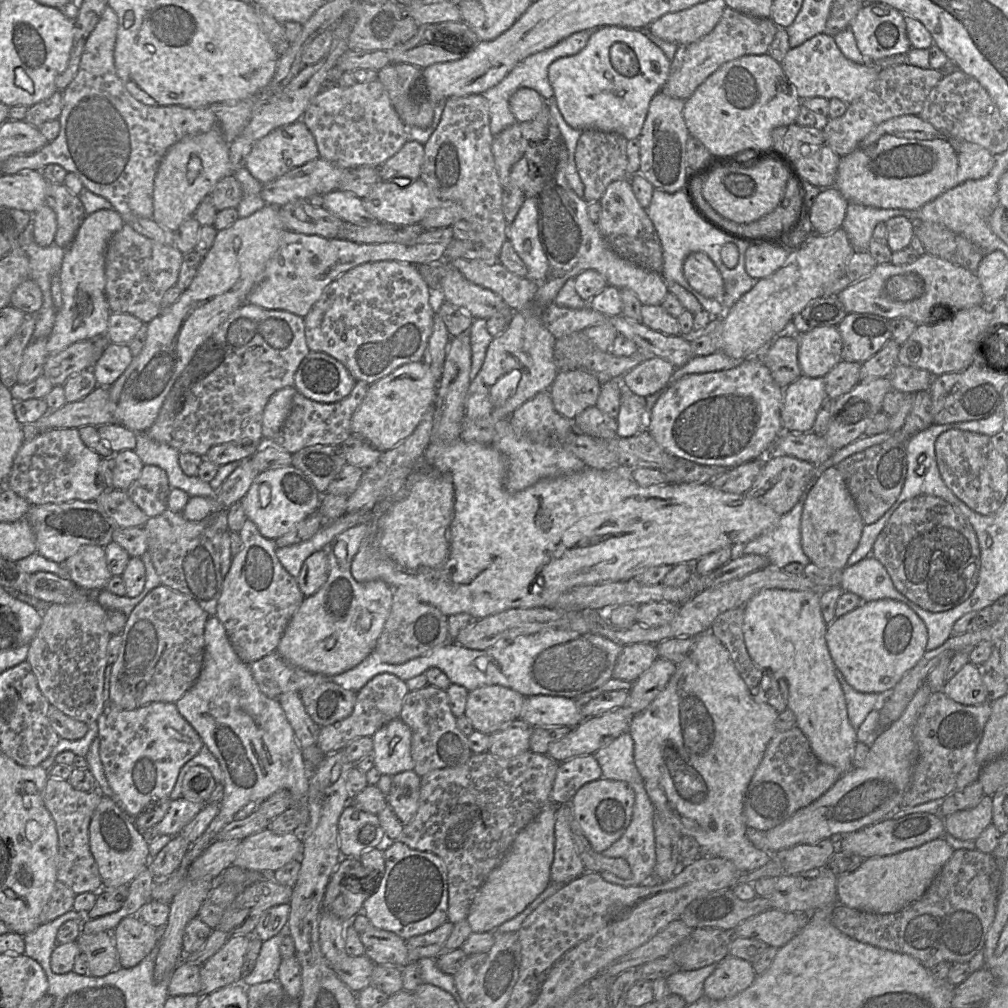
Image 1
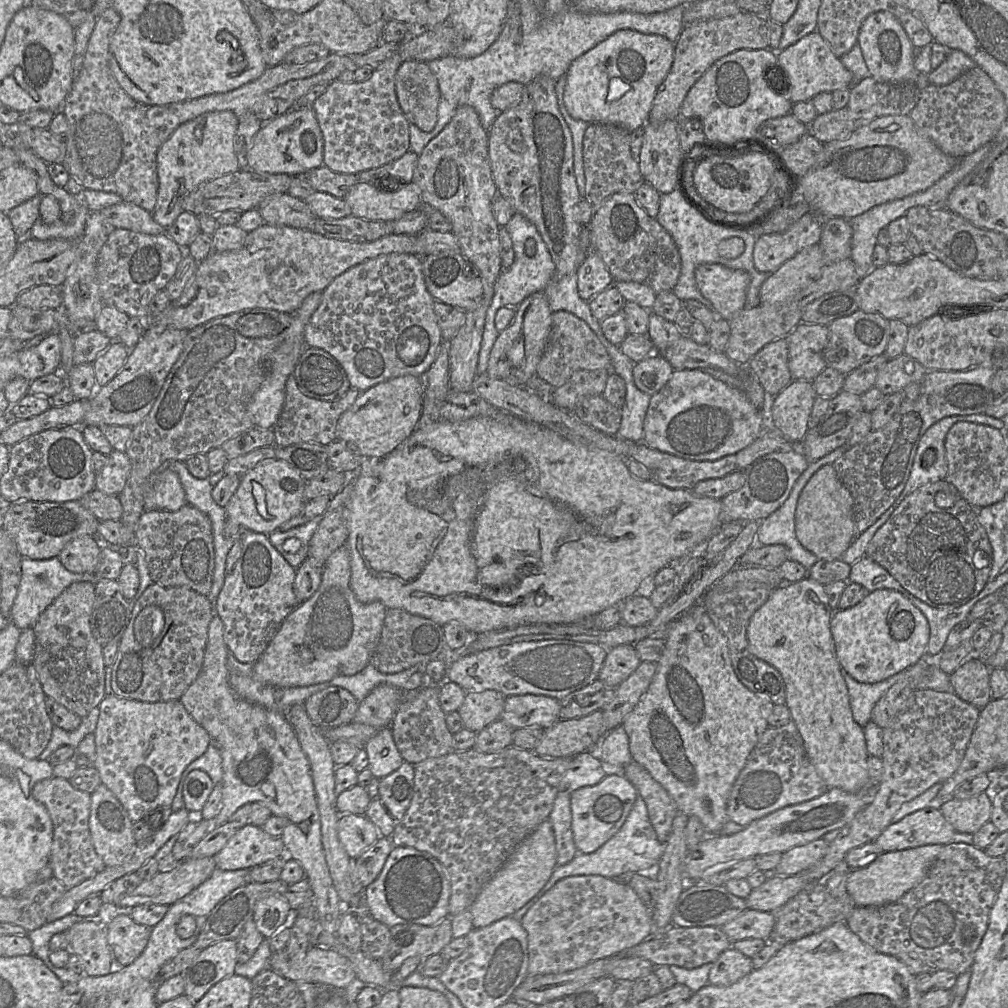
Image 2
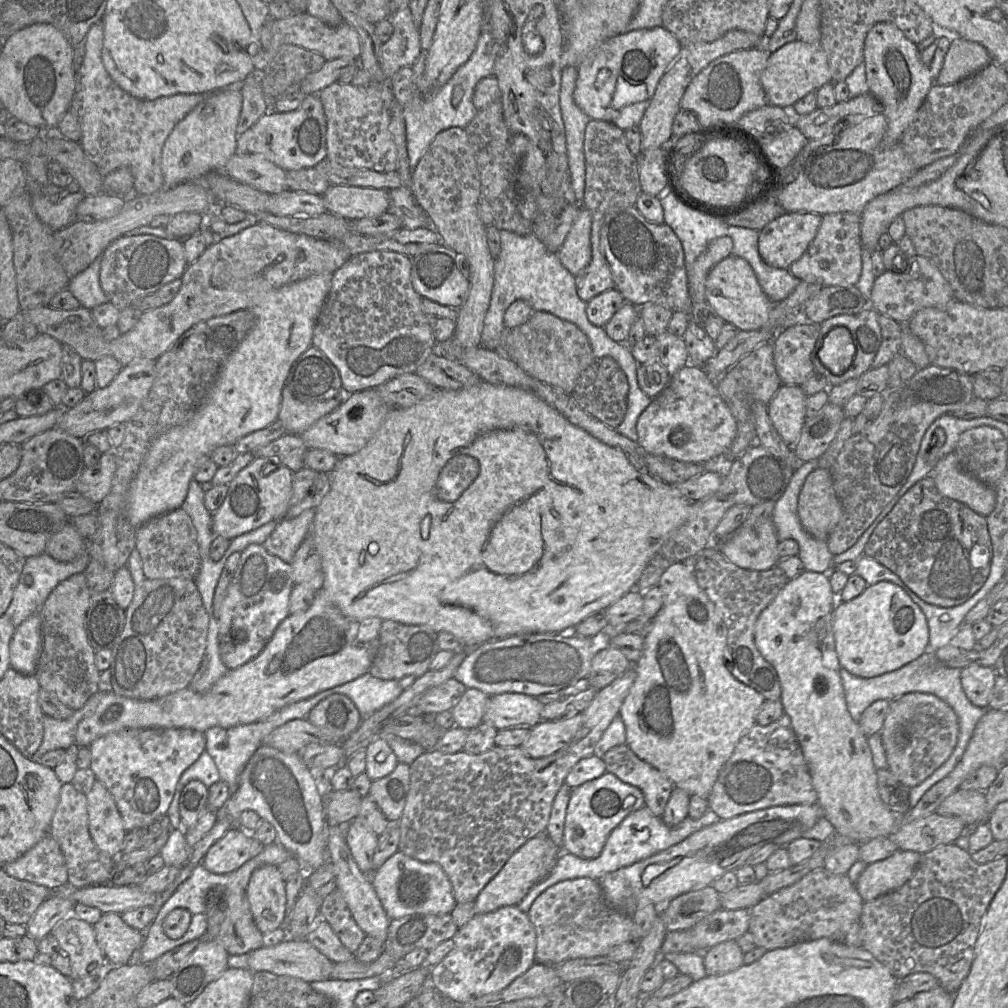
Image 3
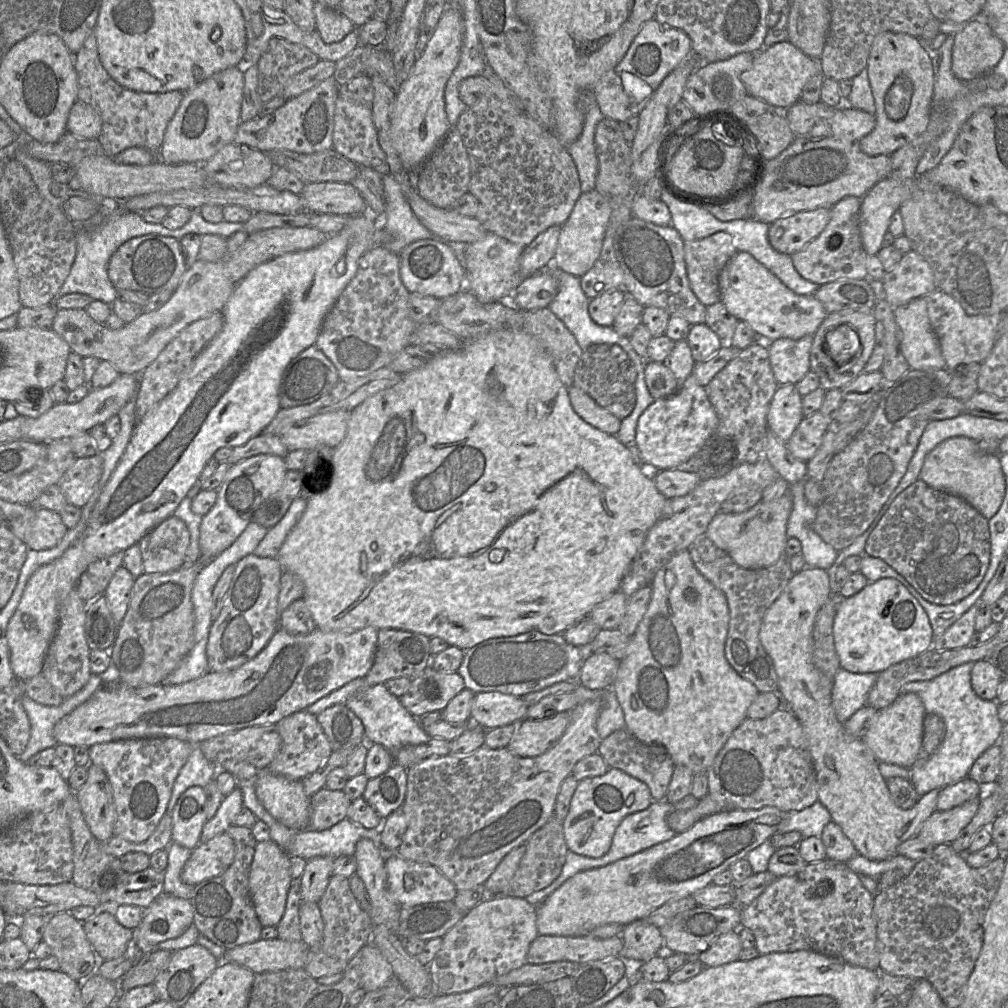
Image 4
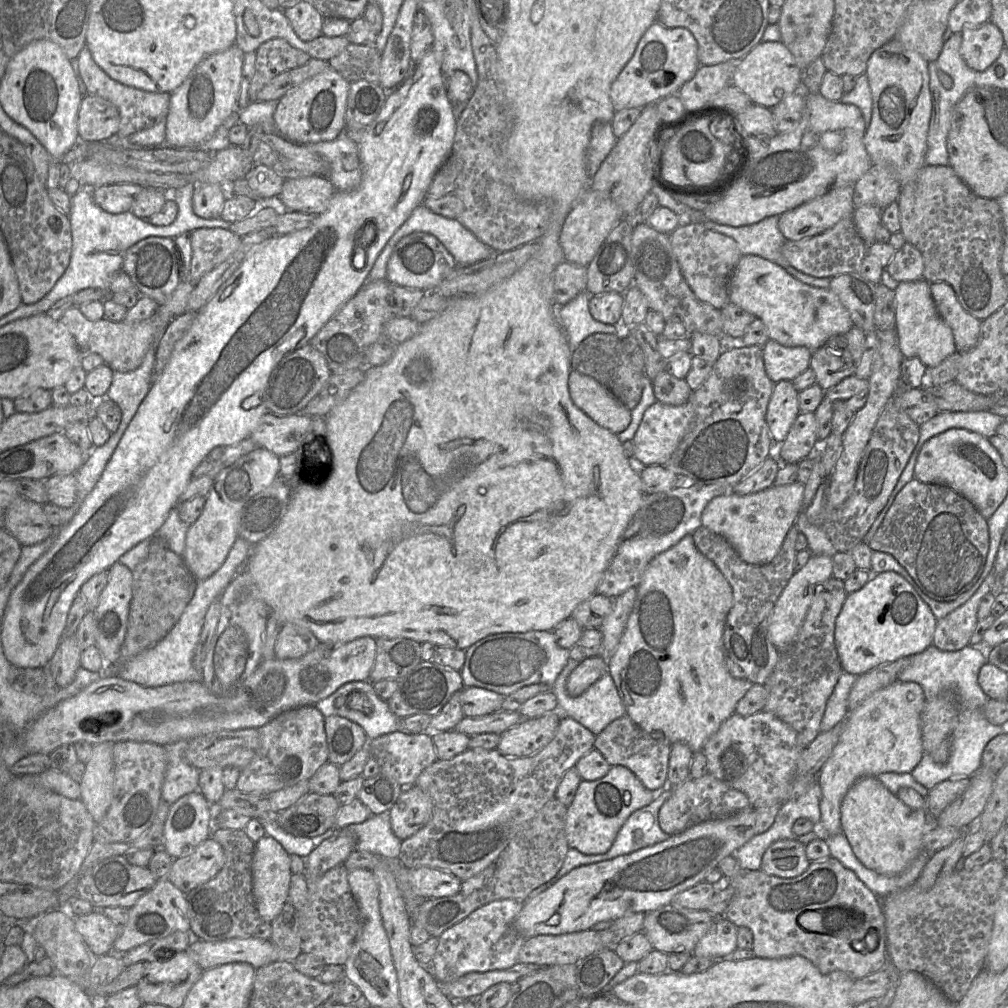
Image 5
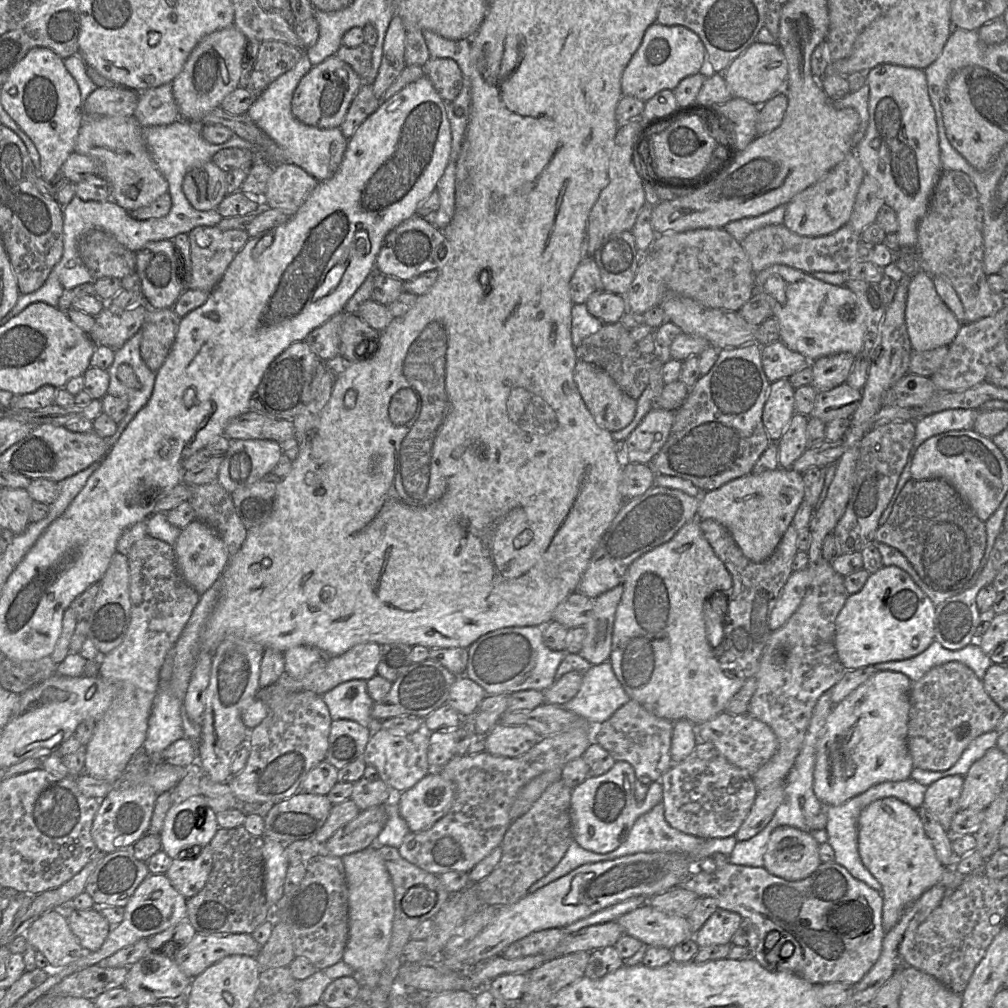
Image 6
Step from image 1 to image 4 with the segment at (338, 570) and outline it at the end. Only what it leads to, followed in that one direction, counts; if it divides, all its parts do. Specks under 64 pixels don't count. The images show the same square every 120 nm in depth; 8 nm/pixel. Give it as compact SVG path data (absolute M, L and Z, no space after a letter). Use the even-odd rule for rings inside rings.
M372 626L352 633L315 629L303 635L291 635L278 628L257 656L234 670L208 672L178 685L157 684L135 688L121 681L102 681L88 700L56 723L53 735L58 744L72 747L155 737L172 737L198 745L210 738L243 728L276 724L293 713L305 710L348 682L365 677L375 659L377 637L378 629Z

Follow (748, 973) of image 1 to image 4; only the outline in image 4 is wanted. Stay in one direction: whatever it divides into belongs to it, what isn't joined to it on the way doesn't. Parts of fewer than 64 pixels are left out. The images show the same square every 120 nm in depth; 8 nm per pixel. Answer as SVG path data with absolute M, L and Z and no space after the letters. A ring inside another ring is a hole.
M738 930L717 937L710 946L697 955L697 961L703 967L717 967L737 961L743 950Z

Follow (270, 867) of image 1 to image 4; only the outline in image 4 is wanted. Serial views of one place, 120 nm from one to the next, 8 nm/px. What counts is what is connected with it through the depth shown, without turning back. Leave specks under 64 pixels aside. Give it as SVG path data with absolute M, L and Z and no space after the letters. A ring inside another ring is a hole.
M221 833L207 842L200 842L192 851L181 871L181 880L197 885L224 873L233 863L235 844L232 838Z

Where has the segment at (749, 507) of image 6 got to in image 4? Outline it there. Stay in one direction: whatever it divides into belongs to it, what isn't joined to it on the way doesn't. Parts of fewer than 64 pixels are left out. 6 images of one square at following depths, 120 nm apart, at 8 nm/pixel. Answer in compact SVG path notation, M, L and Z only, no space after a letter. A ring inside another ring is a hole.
M785 494L777 500L759 501L751 509L737 514L717 513L709 523L706 535L744 569L763 569L775 564L784 553L788 540L786 529L793 500Z

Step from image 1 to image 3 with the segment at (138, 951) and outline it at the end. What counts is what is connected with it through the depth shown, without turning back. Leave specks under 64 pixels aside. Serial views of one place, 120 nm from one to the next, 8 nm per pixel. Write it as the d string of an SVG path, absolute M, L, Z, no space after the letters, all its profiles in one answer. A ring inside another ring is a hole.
M118 913L102 914L93 928L106 961L113 966L127 964L144 939L144 932L127 925Z

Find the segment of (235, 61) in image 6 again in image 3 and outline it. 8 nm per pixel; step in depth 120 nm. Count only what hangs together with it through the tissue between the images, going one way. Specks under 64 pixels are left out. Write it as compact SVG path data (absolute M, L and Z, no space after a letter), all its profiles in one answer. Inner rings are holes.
M224 88L206 95L200 104L176 124L164 143L161 153L161 169L165 188L170 189L181 183L191 182L210 171L223 171L229 159L237 153L237 126L243 102L241 91Z

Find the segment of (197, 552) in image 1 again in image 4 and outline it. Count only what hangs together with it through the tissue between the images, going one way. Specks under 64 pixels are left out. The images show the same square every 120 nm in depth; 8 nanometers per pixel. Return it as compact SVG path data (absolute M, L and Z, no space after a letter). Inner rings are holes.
M171 515L149 531L139 542L142 565L146 574L168 573L185 563L190 544L187 525Z

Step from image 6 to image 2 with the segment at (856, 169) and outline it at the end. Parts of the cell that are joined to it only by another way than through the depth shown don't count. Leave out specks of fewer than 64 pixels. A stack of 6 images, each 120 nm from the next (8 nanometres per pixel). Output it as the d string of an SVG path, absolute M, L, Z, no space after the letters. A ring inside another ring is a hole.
M807 213L782 233L761 235L753 249L753 263L764 274L775 272L784 262L806 247L818 244L823 222Z

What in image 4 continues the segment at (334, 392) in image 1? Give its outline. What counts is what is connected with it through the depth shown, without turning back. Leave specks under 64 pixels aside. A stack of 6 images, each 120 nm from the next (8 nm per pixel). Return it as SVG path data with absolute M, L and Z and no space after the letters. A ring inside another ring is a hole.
M312 345L286 366L278 389L280 408L310 404L328 393L338 381L332 362Z

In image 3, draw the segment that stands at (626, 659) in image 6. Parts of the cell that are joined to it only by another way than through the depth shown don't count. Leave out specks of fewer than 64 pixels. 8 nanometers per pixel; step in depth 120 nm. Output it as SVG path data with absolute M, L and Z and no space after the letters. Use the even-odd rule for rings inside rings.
M676 562L672 564L660 577L659 587L664 594L663 606L657 615L649 622L644 633L644 649L640 659L632 665L636 678L625 698L619 715L626 730L626 744L643 761L655 767L673 782L674 787L685 790L690 796L698 795L708 798L718 778L719 772L734 752L741 737L756 723L757 714L765 702L762 694L755 689L738 681L726 667L727 627L715 604L709 599L705 591L697 583L695 574L689 562Z

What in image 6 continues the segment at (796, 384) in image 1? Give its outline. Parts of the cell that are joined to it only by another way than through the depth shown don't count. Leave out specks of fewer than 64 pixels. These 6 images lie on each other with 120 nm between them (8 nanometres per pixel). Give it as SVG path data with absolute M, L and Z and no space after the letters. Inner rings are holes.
M786 378L770 384L762 422L771 442L780 440L795 410L795 390Z

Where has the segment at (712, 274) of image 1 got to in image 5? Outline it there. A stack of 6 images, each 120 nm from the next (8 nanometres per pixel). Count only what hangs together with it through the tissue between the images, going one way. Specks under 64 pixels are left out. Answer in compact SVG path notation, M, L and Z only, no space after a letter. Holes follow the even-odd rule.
M742 255L730 276L728 297L729 303L763 321L768 330L769 340L787 347L805 346L814 351L831 337L845 334L854 326L848 310L830 289L804 284L779 265L756 255Z

